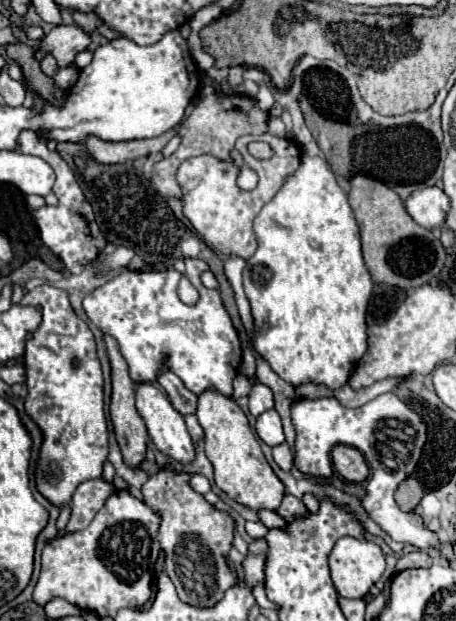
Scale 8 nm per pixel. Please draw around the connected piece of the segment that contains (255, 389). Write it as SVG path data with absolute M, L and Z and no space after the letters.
M256 382L252 386L252 392L250 392L250 414L252 416L260 416L262 412L270 410L274 406L274 398L272 398L272 390L260 382Z

